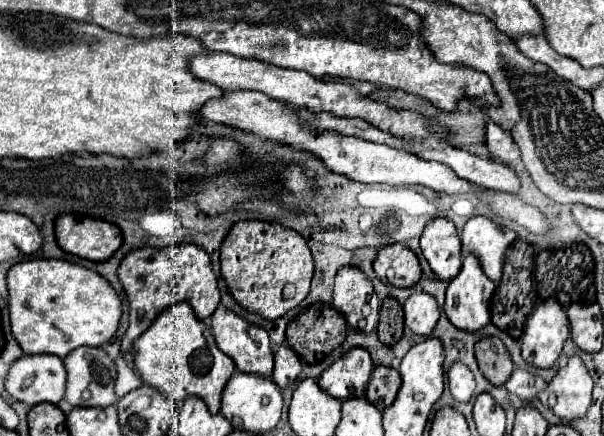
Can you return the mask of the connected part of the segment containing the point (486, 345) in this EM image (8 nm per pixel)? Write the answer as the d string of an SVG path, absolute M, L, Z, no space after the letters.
M486 336L474 344L474 350L482 374L492 384L504 384L514 368L514 362L510 360L510 352L506 350L504 342L496 336Z

